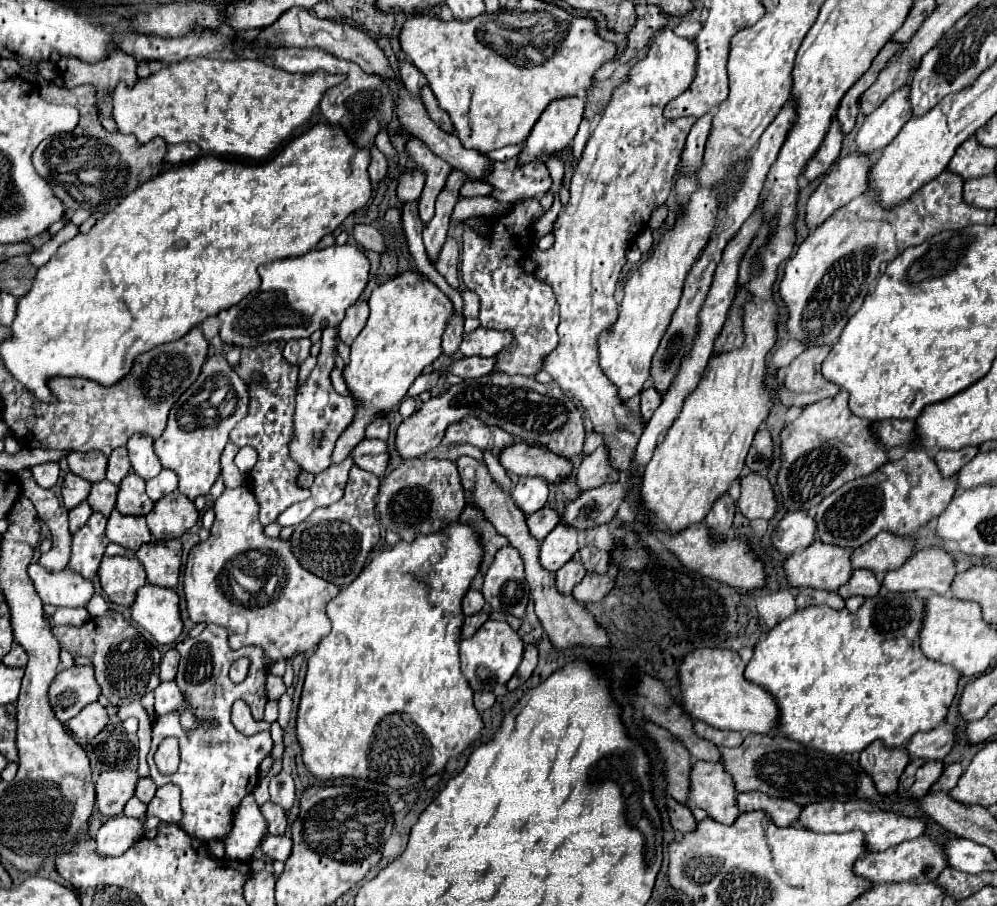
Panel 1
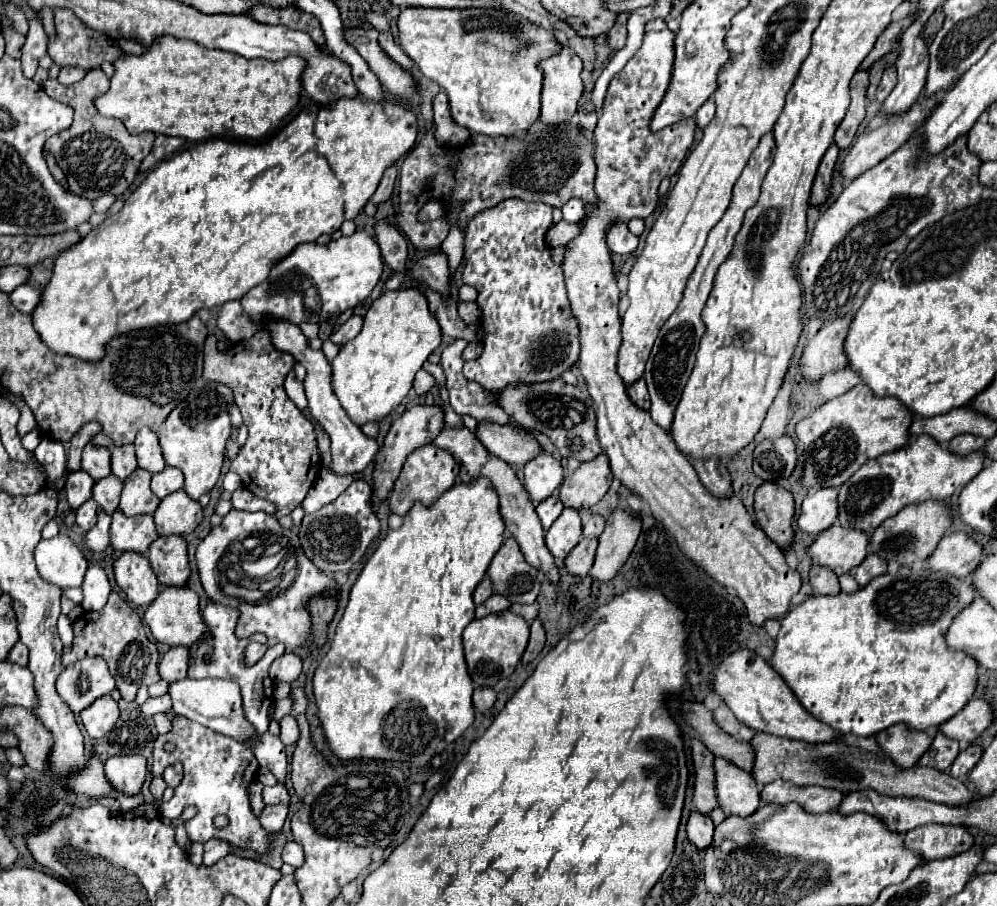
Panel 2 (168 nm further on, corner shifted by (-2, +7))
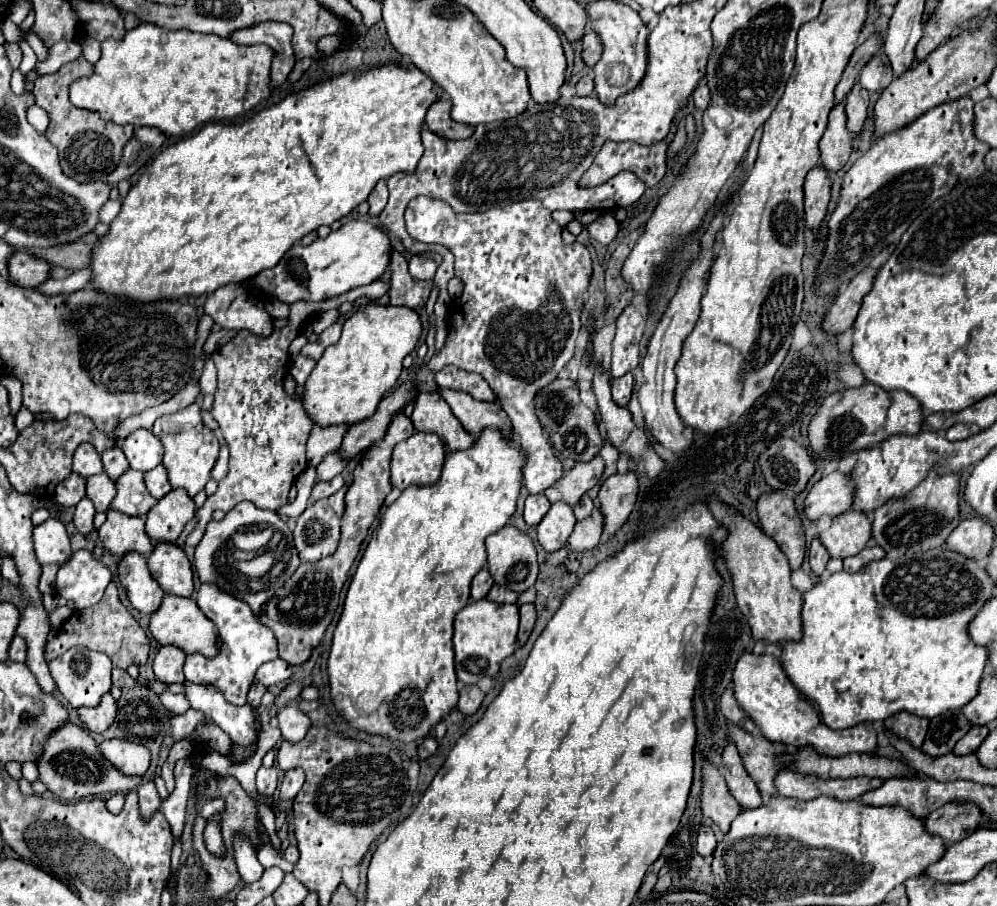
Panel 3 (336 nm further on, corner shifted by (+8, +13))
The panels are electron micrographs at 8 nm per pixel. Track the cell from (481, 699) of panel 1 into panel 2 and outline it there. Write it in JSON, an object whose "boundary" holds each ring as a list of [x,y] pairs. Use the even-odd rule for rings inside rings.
{"boundary":[[[477,687],[473,693],[473,705],[477,711],[489,711],[495,703],[495,691],[489,687]]]}

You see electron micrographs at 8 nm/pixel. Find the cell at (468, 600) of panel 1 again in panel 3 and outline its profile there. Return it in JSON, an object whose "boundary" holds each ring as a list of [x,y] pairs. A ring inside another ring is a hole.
{"boundary":[[[481,569],[481,571],[473,577],[473,581],[471,581],[471,599],[473,599],[473,601],[483,599],[483,597],[487,595],[487,591],[491,589],[491,585],[493,585],[493,579],[491,579],[489,571],[487,571],[487,569]]]}

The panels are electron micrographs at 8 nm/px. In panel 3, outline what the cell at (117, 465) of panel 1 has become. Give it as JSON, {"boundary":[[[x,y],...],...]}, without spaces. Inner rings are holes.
{"boundary":[[[119,445],[113,447],[113,449],[107,449],[105,453],[101,453],[101,459],[103,459],[103,465],[105,465],[105,473],[113,481],[117,481],[117,477],[129,469],[129,461],[127,461],[127,457],[121,451]]]}

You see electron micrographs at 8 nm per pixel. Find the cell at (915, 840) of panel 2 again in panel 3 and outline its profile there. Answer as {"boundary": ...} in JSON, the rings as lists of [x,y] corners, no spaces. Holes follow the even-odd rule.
{"boundary":[[[949,803],[925,817],[925,829],[933,837],[941,837],[945,845],[969,837],[981,823],[981,811],[975,805]]]}

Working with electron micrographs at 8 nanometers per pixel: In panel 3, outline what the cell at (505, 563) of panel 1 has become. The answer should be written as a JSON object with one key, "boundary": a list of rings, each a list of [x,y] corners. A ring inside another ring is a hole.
{"boundary":[[[503,527],[487,537],[487,567],[497,585],[517,593],[527,591],[537,579],[537,553],[533,541],[515,527]]]}

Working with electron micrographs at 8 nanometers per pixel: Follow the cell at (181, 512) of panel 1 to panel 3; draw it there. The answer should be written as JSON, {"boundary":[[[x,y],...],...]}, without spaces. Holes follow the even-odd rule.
{"boundary":[[[171,489],[149,509],[145,531],[151,541],[175,541],[193,515],[195,503],[185,489]]]}

